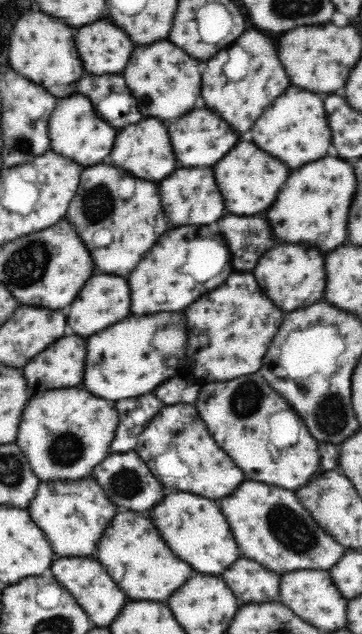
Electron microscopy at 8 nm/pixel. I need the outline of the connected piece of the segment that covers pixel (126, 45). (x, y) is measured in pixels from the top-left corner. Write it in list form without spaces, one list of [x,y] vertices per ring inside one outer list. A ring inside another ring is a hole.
[[[110,17],[82,26],[76,36],[84,66],[88,72],[122,72],[136,44],[131,36]]]

